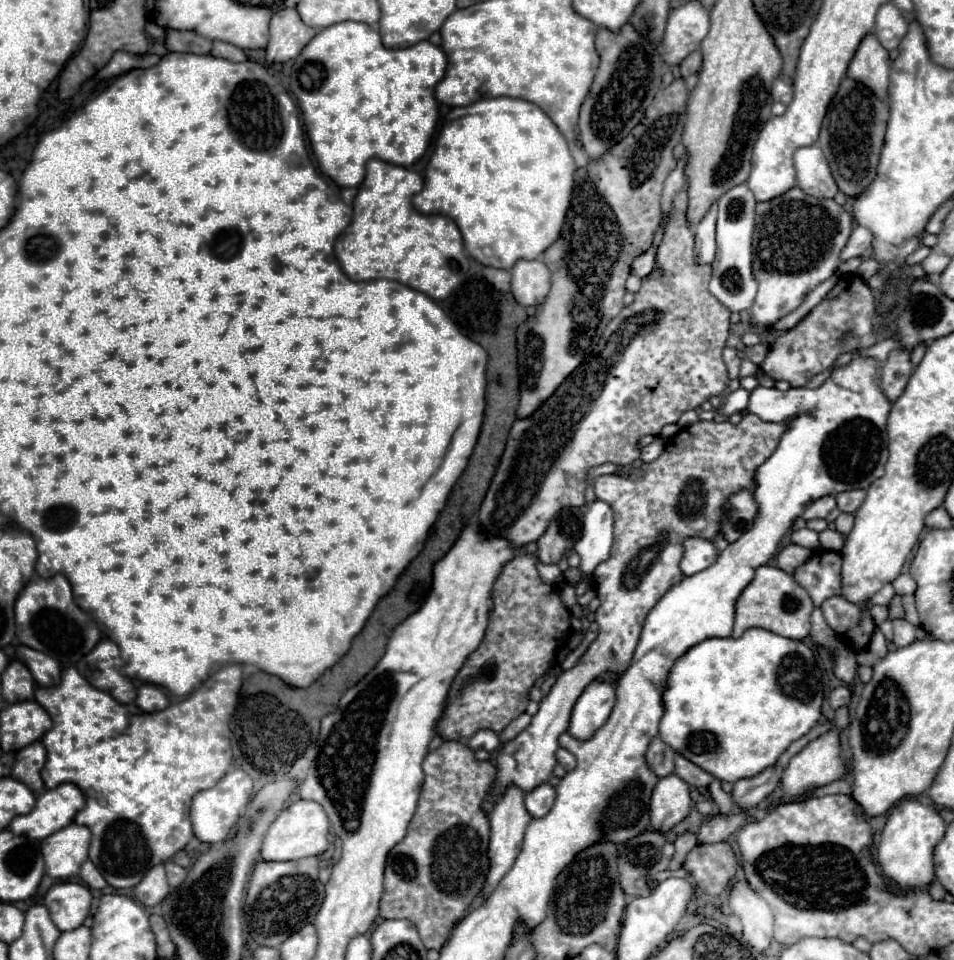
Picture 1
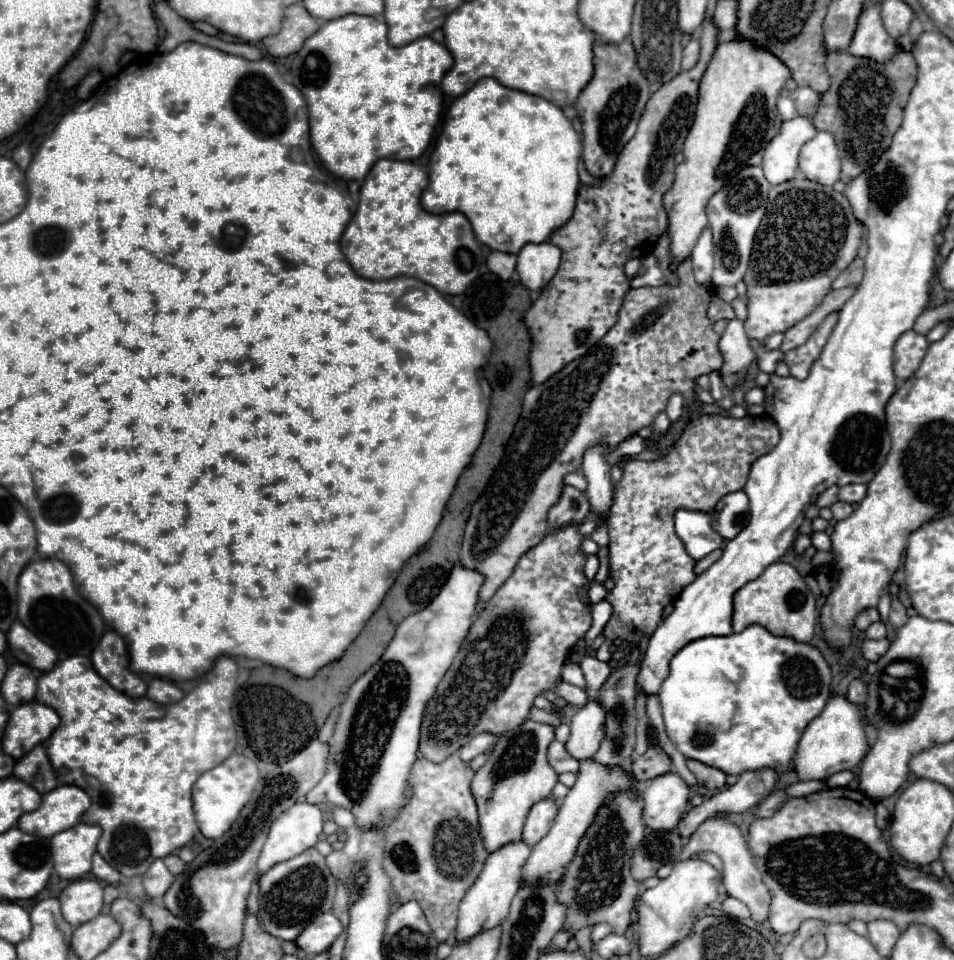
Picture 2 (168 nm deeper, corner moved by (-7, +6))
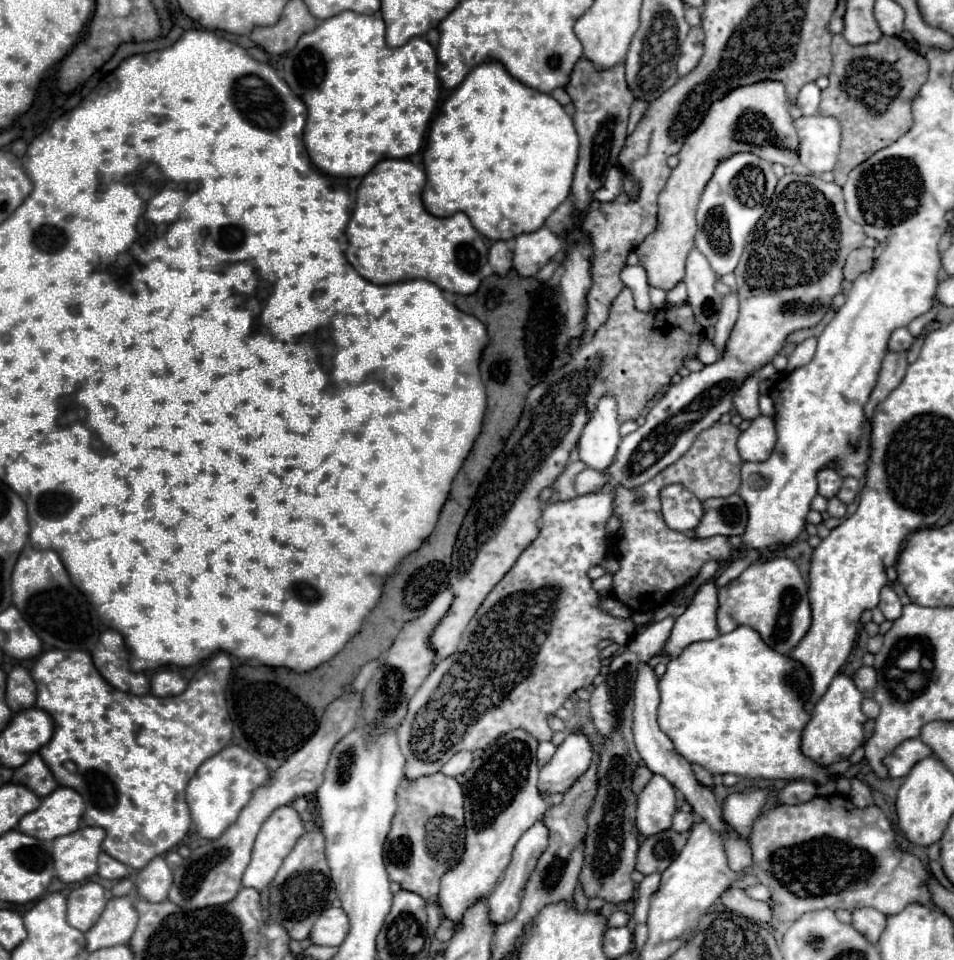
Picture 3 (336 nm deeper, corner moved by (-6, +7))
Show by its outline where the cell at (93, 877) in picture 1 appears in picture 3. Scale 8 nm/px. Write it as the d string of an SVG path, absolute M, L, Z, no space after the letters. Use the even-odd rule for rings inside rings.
M101 853L99 855L99 875L103 877L103 879L113 879L113 881L117 881L117 879L123 879L123 877L127 877L127 867L123 865L123 863L119 863L117 859L111 859L107 853Z

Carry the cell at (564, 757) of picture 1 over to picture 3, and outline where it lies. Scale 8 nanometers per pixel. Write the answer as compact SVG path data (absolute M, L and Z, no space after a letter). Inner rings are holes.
M547 741L547 743L539 743L539 751L537 751L539 767L547 765L547 763L549 763L549 759L553 757L553 753L555 753L555 751L557 751L557 747L555 747L551 741Z

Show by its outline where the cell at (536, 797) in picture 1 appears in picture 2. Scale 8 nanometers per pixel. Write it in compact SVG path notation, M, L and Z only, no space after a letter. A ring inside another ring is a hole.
M550 798L532 806L532 810L526 818L526 824L524 824L524 832L522 832L522 840L530 848L536 846L548 834L548 828L552 828L552 824L554 824L556 812L558 812L558 808L556 808L554 800L550 800Z

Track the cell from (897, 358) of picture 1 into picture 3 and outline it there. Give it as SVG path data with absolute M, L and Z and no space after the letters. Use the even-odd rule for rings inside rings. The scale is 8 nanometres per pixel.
M907 327L895 329L889 339L889 351L909 351L915 343L915 337L909 333Z

